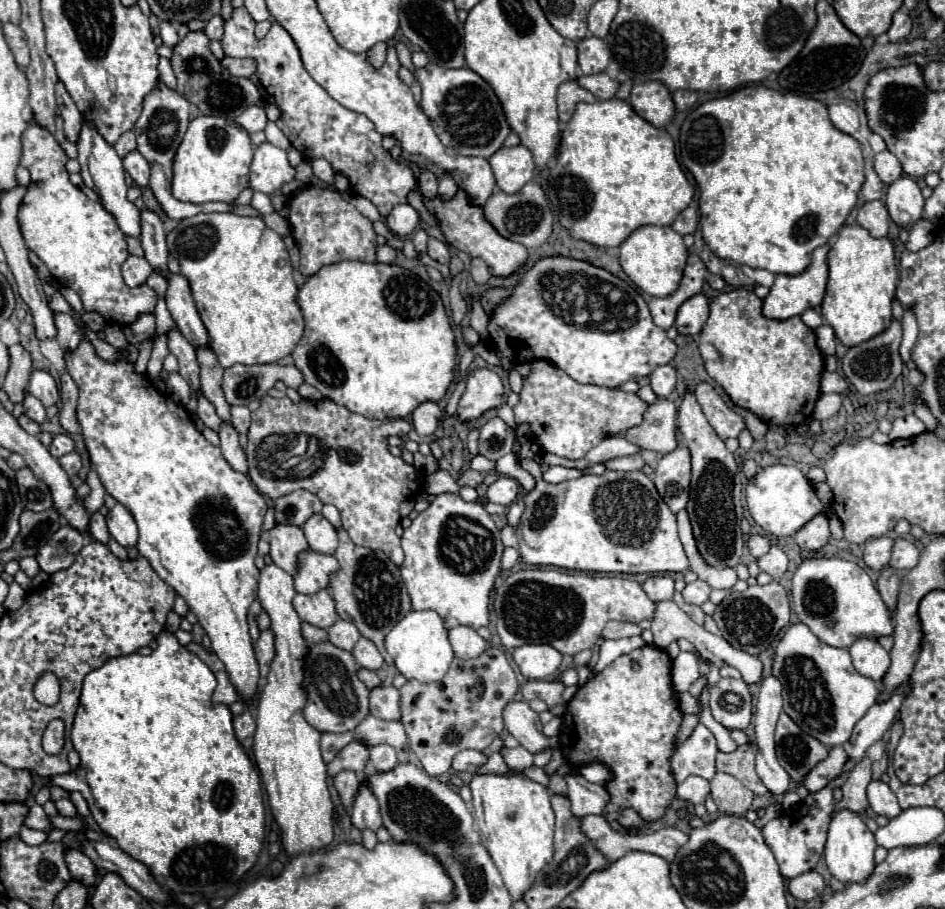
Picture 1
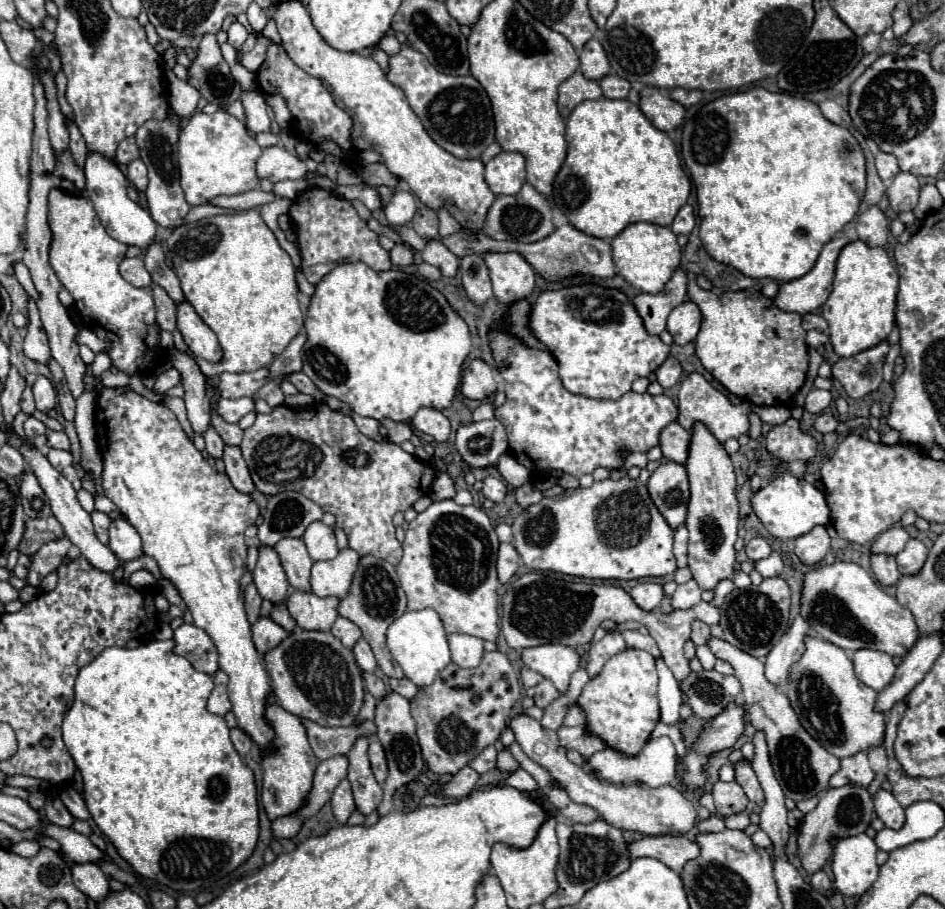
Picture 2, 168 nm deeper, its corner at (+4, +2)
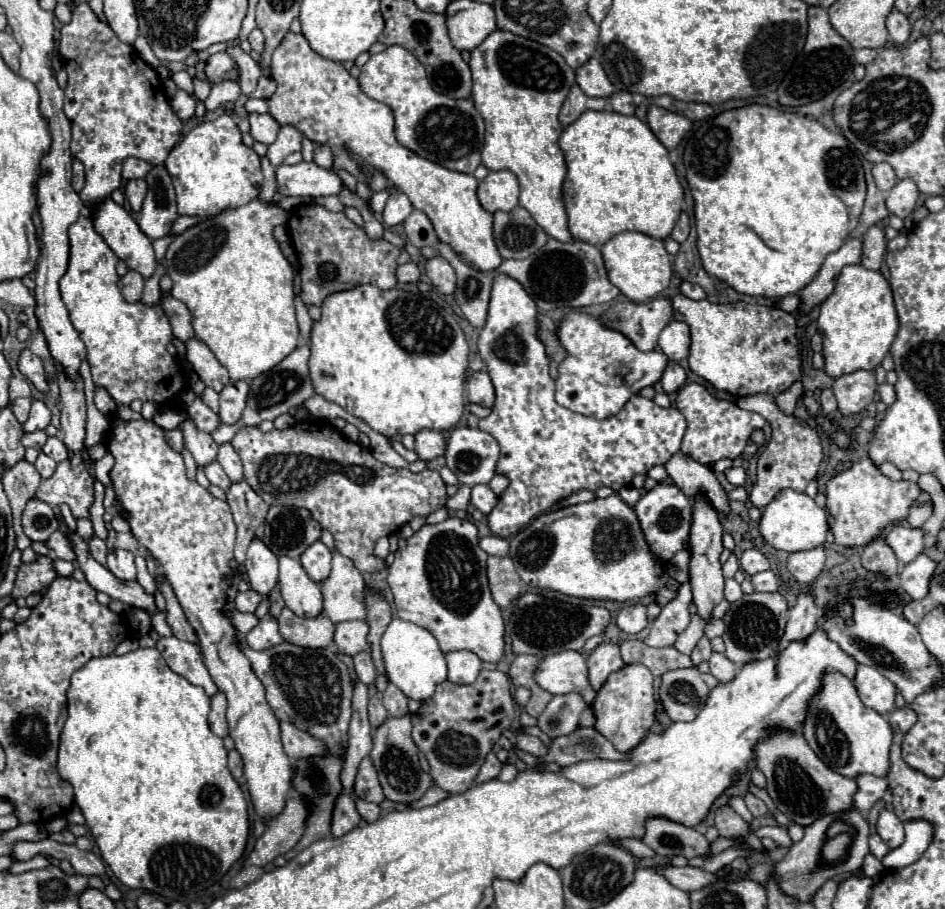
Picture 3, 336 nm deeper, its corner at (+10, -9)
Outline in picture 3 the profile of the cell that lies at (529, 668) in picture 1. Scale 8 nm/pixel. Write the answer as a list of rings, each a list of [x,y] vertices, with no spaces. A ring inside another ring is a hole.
[[[564,650],[560,654],[546,656],[540,666],[534,670],[534,678],[540,688],[550,694],[568,694],[578,692],[584,696],[586,704],[592,704],[596,692],[588,682],[586,658],[580,652]]]

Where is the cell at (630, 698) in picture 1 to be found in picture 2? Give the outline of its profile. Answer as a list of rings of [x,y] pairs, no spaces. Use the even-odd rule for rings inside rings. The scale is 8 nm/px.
[[[626,649],[610,657],[600,675],[590,679],[590,683],[584,687],[578,705],[586,711],[588,729],[600,735],[608,743],[608,747],[626,755],[640,753],[660,719],[658,675],[654,657],[638,649]]]

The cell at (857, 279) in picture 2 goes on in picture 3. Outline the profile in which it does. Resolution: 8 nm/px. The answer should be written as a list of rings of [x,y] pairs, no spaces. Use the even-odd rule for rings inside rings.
[[[862,264],[844,266],[834,292],[820,304],[818,328],[824,338],[822,354],[828,376],[838,378],[856,370],[874,370],[888,354],[898,332],[892,290],[882,272],[868,270]]]

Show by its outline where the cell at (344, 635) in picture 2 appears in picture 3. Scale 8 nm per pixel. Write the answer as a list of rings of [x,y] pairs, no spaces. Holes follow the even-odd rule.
[[[348,620],[348,622],[336,624],[336,632],[334,632],[336,650],[348,656],[368,650],[366,634],[368,634],[368,624],[364,620]]]

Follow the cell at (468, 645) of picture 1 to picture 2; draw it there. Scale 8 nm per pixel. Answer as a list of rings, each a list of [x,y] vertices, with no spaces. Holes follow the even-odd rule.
[[[448,635],[452,661],[458,667],[478,667],[484,655],[484,641],[472,635]]]

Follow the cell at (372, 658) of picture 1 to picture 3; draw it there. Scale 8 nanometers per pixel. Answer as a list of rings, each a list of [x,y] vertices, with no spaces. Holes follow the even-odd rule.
[[[370,652],[356,654],[354,656],[354,668],[356,668],[356,676],[360,682],[372,684],[376,680],[376,670],[374,670],[374,662],[370,658]]]

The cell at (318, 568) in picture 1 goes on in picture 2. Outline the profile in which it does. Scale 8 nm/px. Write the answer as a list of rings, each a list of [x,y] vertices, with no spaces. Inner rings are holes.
[[[346,547],[338,553],[336,559],[316,561],[312,567],[312,593],[318,597],[336,597],[344,599],[350,591],[352,577],[358,569],[360,555]]]

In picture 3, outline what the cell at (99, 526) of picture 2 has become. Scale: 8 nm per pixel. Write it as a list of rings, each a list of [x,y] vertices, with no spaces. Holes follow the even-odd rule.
[[[92,536],[92,538],[88,540],[88,546],[90,546],[90,554],[92,554],[100,564],[104,564],[104,562],[106,562],[106,554],[108,554],[106,542],[104,542],[102,538],[98,538],[98,536]]]

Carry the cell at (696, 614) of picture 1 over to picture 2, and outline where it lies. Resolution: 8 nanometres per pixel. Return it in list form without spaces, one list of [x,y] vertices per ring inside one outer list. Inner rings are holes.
[[[694,623],[692,627],[692,641],[696,645],[706,645],[710,641],[710,627],[706,623]]]

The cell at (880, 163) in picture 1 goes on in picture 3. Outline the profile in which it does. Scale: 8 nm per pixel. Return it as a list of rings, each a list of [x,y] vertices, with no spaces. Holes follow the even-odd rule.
[[[886,162],[874,164],[874,166],[872,166],[872,176],[874,176],[876,186],[878,186],[882,192],[890,190],[890,188],[896,184],[896,174],[894,174],[892,166],[886,164]]]

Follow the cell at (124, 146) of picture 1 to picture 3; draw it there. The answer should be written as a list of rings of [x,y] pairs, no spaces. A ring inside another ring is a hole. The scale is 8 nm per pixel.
[[[126,158],[124,166],[122,166],[122,176],[126,180],[130,180],[130,178],[144,178],[150,168],[152,168],[152,164],[148,164],[148,162],[140,160],[140,158]]]

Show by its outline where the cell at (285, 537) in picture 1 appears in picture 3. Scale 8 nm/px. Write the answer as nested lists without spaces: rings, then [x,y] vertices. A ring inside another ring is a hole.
[[[280,556],[280,588],[286,606],[298,616],[314,618],[322,612],[320,586],[310,580],[298,560]]]

